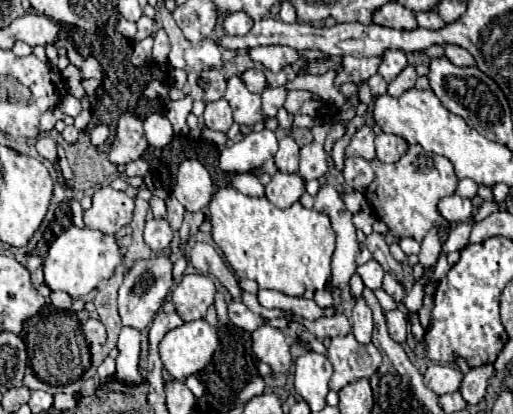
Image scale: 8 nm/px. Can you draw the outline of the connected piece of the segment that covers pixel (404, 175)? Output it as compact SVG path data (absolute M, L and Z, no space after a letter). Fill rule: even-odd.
M415 144L409 146L405 156L395 164L385 164L379 160L373 160L371 164L377 178L367 186L365 198L373 206L375 216L389 226L389 234L385 234L387 244L397 242L403 236L421 242L431 226L447 226L445 218L441 218L437 212L437 202L439 198L453 194L459 180L453 172L453 164L445 156L427 154L419 144Z

